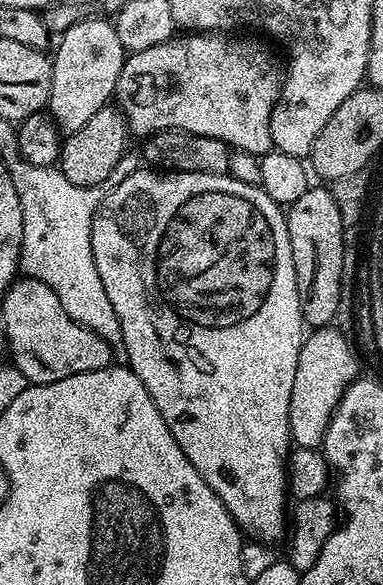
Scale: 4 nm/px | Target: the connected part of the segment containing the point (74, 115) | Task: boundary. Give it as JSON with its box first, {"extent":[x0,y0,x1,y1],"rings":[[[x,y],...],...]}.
{"extent":[48,19,127,133],"rings":[[[75,19],[57,37],[56,47],[52,52],[52,84],[48,111],[63,133],[80,130],[80,126],[91,120],[96,110],[111,103],[127,55],[125,46],[120,42],[120,34],[116,34],[109,19]]]}

